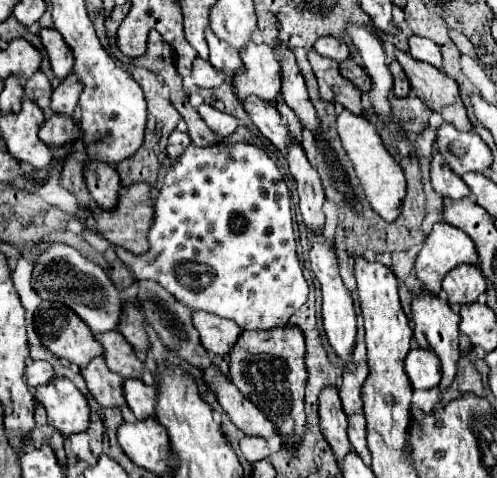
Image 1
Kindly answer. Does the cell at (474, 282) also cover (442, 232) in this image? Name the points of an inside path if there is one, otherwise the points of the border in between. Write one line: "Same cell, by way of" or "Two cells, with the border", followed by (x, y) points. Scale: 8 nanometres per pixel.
Two cells, with the border (443, 294), (443, 278), (451, 270), (463, 264), (472, 264), (480, 267)

